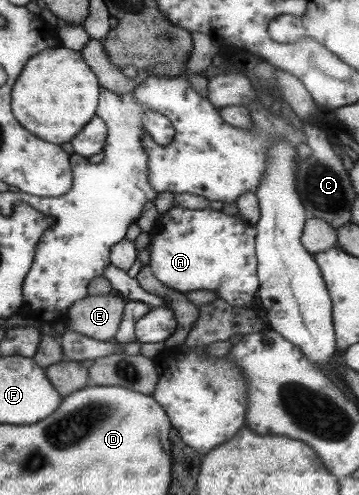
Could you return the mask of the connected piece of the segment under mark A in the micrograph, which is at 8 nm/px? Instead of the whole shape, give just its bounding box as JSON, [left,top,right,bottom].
[149,206,261,307]

